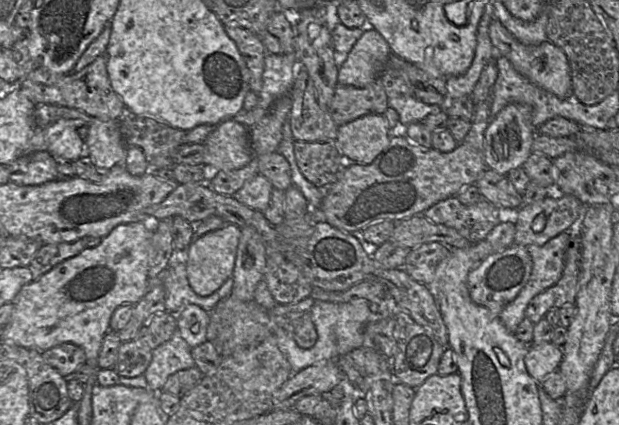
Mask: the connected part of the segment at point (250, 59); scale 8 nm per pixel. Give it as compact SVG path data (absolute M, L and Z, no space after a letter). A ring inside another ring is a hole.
M225 26L250 71L250 90L258 94L262 88L266 49L259 36L239 26Z

